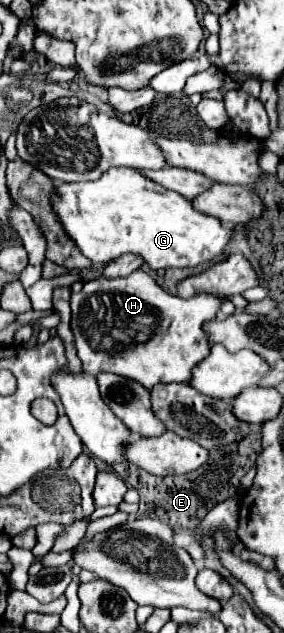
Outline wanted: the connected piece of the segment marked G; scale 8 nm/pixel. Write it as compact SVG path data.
M111 168L95 182L55 182L57 196L53 198L53 208L61 218L65 232L71 240L77 242L79 250L93 262L93 266L109 264L111 260L123 254L137 254L149 264L153 270L159 268L193 268L197 264L213 262L223 248L231 242L233 228L223 226L215 216L207 216L197 212L185 196L179 196L173 190L161 188L151 178L143 176L135 168Z

